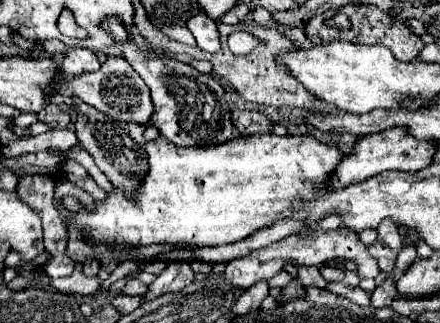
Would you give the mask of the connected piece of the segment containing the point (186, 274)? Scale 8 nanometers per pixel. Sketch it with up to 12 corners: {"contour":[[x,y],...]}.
{"contour":[[186,259],[172,261],[144,301],[180,291],[194,281]]}

